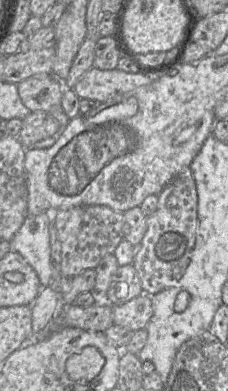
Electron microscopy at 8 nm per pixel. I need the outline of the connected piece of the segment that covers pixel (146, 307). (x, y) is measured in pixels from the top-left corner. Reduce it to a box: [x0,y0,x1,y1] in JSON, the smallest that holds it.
[113,293,153,331]

